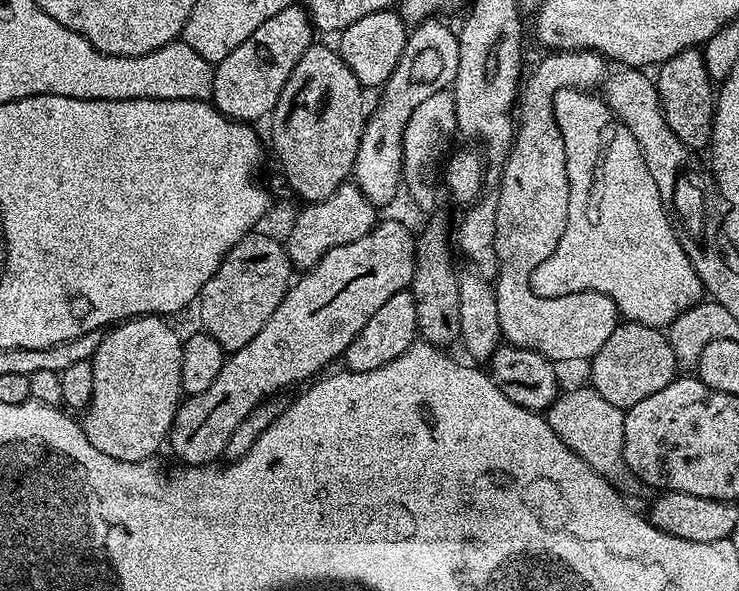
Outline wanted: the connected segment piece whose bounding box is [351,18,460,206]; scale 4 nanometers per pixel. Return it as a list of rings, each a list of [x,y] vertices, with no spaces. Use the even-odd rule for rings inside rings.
[[[429,18],[419,21],[409,31],[402,58],[398,58],[398,66],[394,66],[394,74],[390,74],[388,81],[382,85],[376,109],[373,112],[371,109],[370,115],[364,121],[364,132],[360,135],[351,179],[360,187],[362,194],[371,204],[388,204],[395,198],[396,191],[401,191],[404,175],[402,142],[406,122],[410,122],[410,114],[414,114],[414,109],[425,98],[430,98],[430,94],[451,89],[456,82],[460,37],[453,29],[451,32],[440,20],[443,19]]]

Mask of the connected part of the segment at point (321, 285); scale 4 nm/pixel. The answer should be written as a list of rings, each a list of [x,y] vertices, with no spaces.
[[[381,219],[362,238],[354,242],[346,242],[337,248],[331,248],[320,261],[303,273],[304,276],[289,287],[288,293],[278,302],[278,310],[266,318],[266,326],[250,338],[250,342],[225,359],[222,370],[218,370],[218,378],[210,382],[210,390],[197,396],[189,396],[180,405],[168,431],[167,447],[177,456],[184,466],[193,464],[210,464],[219,461],[224,455],[224,447],[234,434],[238,422],[254,410],[263,400],[283,393],[284,388],[296,384],[299,380],[311,381],[325,371],[324,364],[331,360],[339,361],[344,351],[354,342],[354,338],[370,322],[372,315],[384,305],[394,294],[405,291],[409,287],[414,274],[415,239],[408,233],[404,224],[396,220]]]

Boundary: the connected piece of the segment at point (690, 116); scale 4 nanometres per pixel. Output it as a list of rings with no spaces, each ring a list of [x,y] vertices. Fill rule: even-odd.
[[[699,47],[682,50],[678,54],[674,54],[674,58],[670,58],[665,64],[659,65],[657,72],[660,73],[655,73],[654,79],[662,106],[662,114],[666,118],[666,126],[670,126],[670,130],[674,130],[678,142],[685,144],[689,150],[707,149],[712,138],[712,115],[716,113],[716,102],[714,99],[714,81],[706,70],[703,51]]]

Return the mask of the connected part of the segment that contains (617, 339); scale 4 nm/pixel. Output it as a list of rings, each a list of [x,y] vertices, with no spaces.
[[[631,322],[617,324],[614,334],[606,338],[602,350],[598,350],[598,354],[592,357],[590,367],[591,387],[611,405],[623,410],[642,402],[642,398],[650,398],[650,394],[658,394],[662,386],[678,376],[674,350],[671,349],[667,335],[659,328]]]

